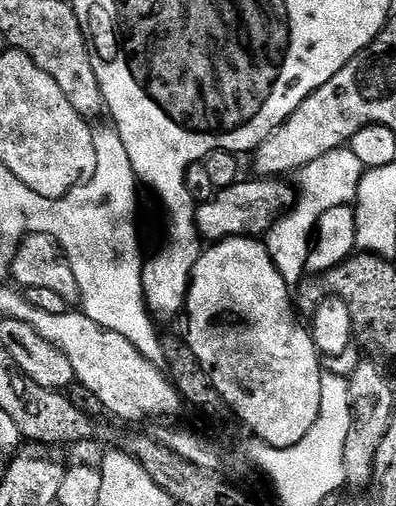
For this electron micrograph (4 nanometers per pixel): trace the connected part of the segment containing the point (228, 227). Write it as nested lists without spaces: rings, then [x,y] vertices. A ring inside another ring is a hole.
[[[239,179],[228,189],[220,189],[209,202],[195,210],[195,231],[204,242],[228,241],[230,237],[262,238],[276,221],[295,204],[296,190],[283,179]]]

